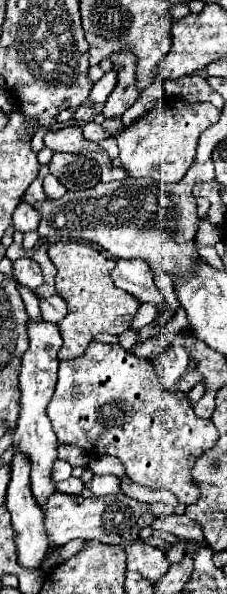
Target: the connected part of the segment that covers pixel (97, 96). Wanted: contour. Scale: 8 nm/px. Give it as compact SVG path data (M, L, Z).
M110 71L100 81L94 83L94 87L92 87L90 95L88 95L88 101L92 101L92 103L104 103L108 99L110 91L114 89L114 85L116 85L116 73Z

